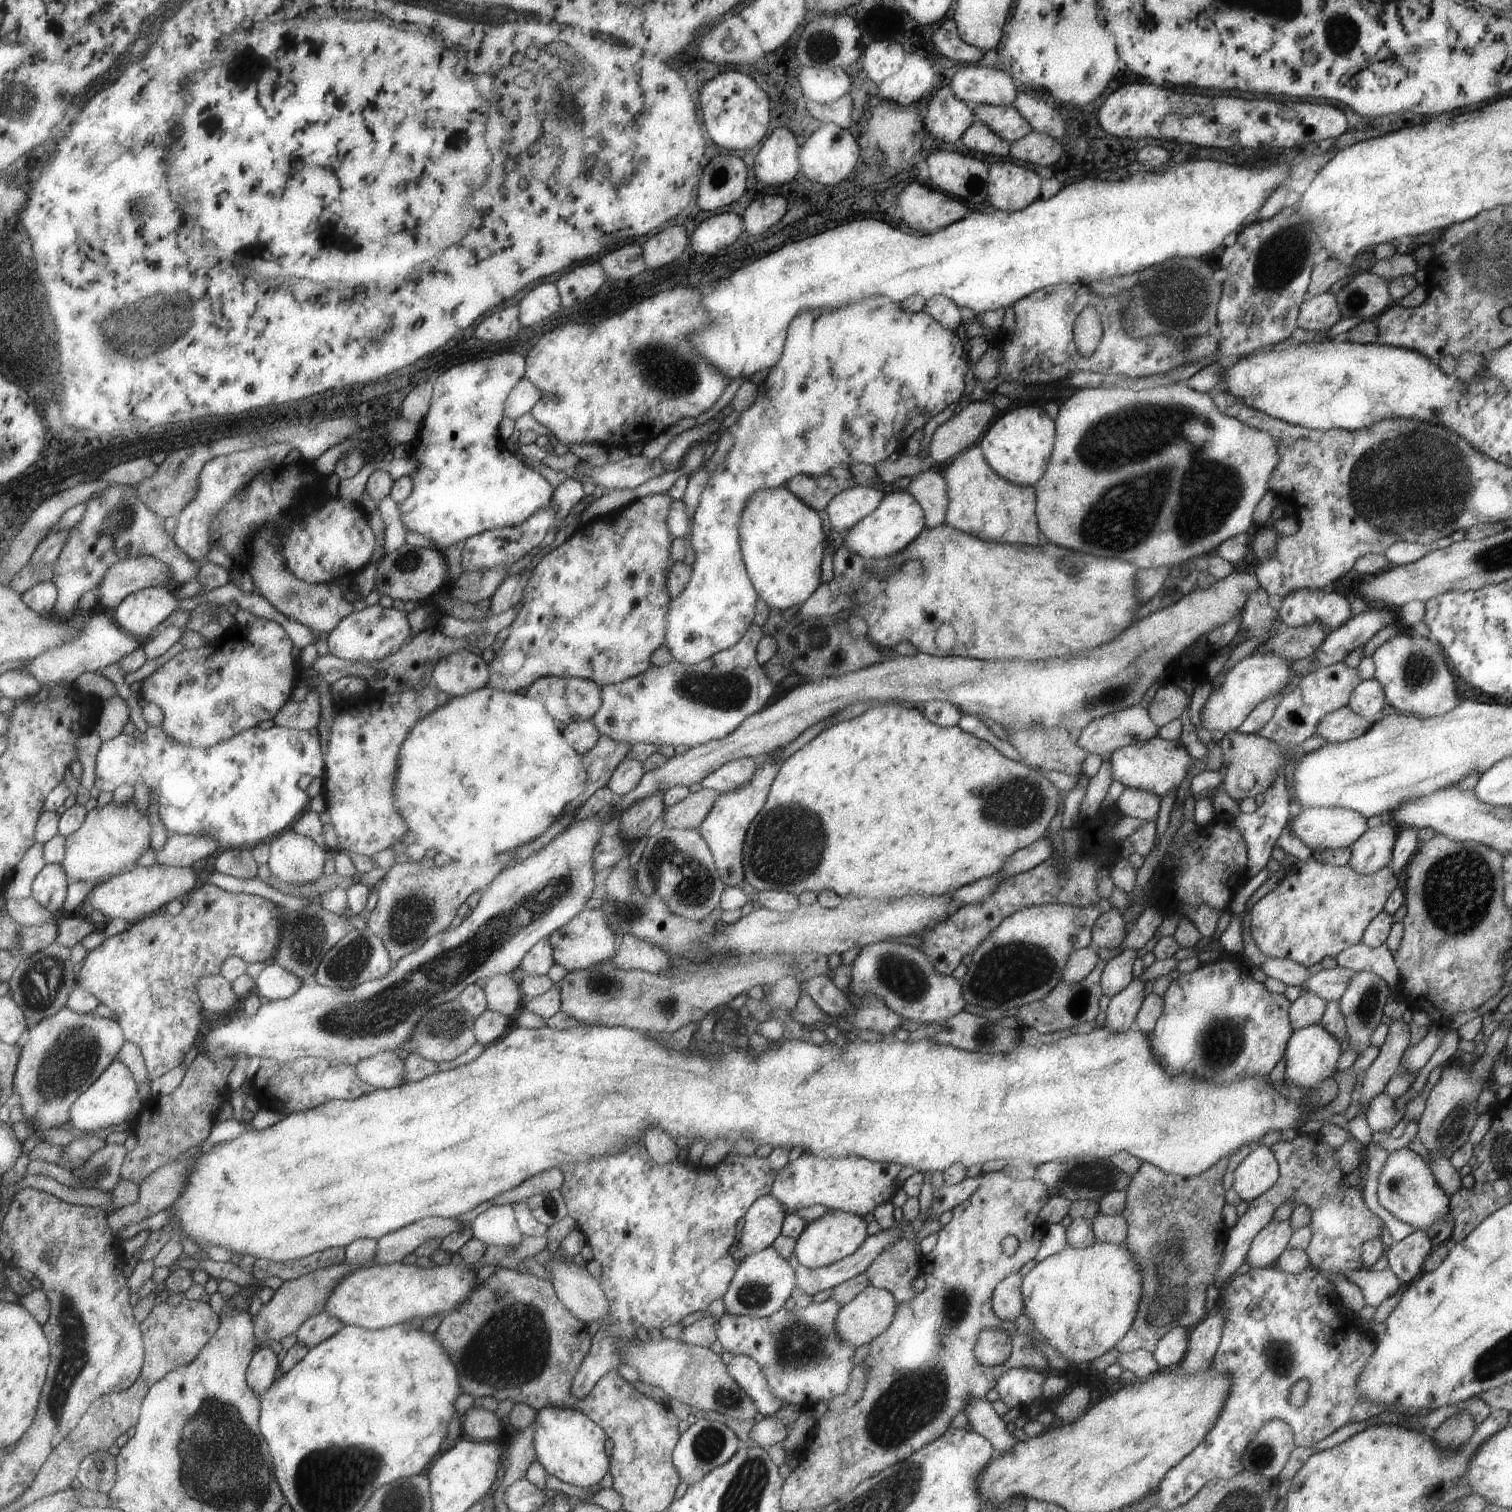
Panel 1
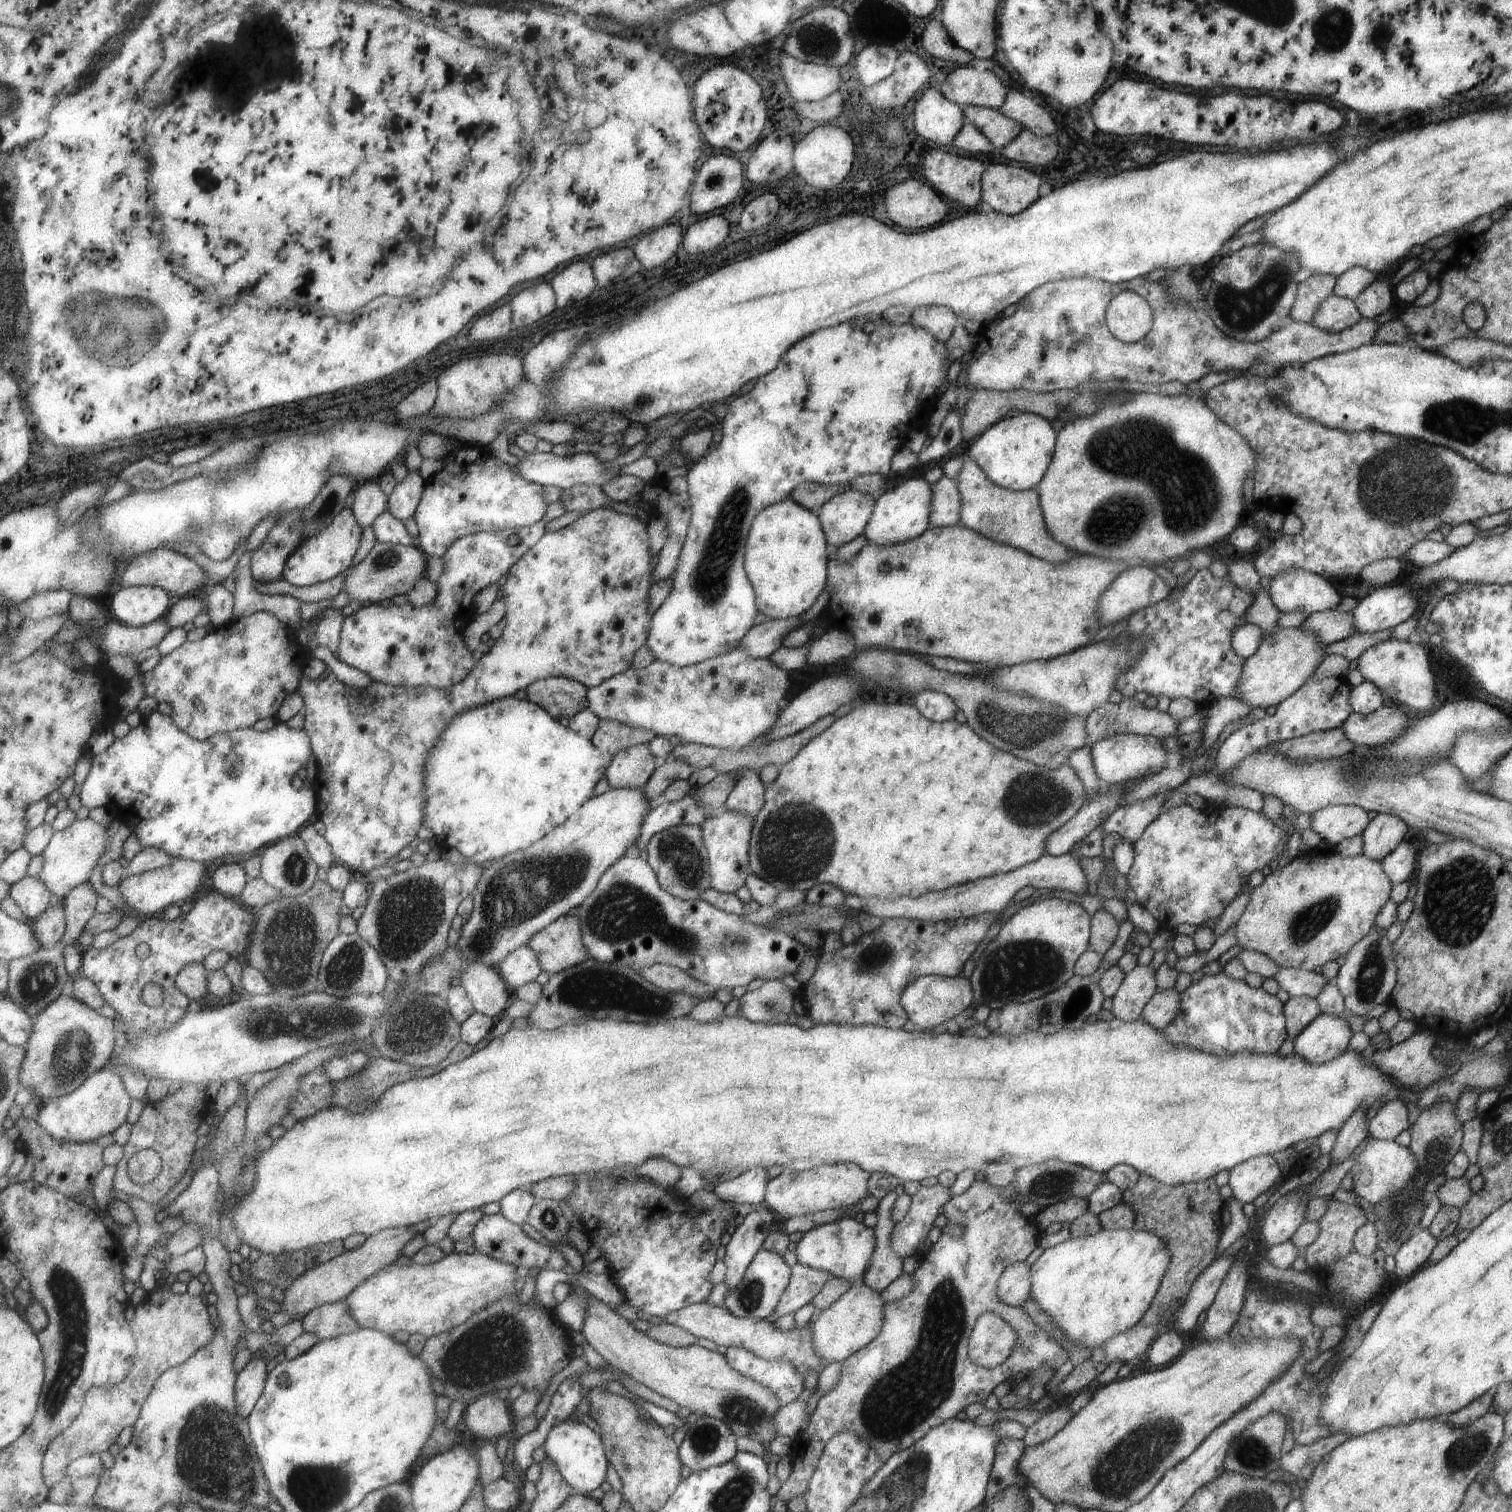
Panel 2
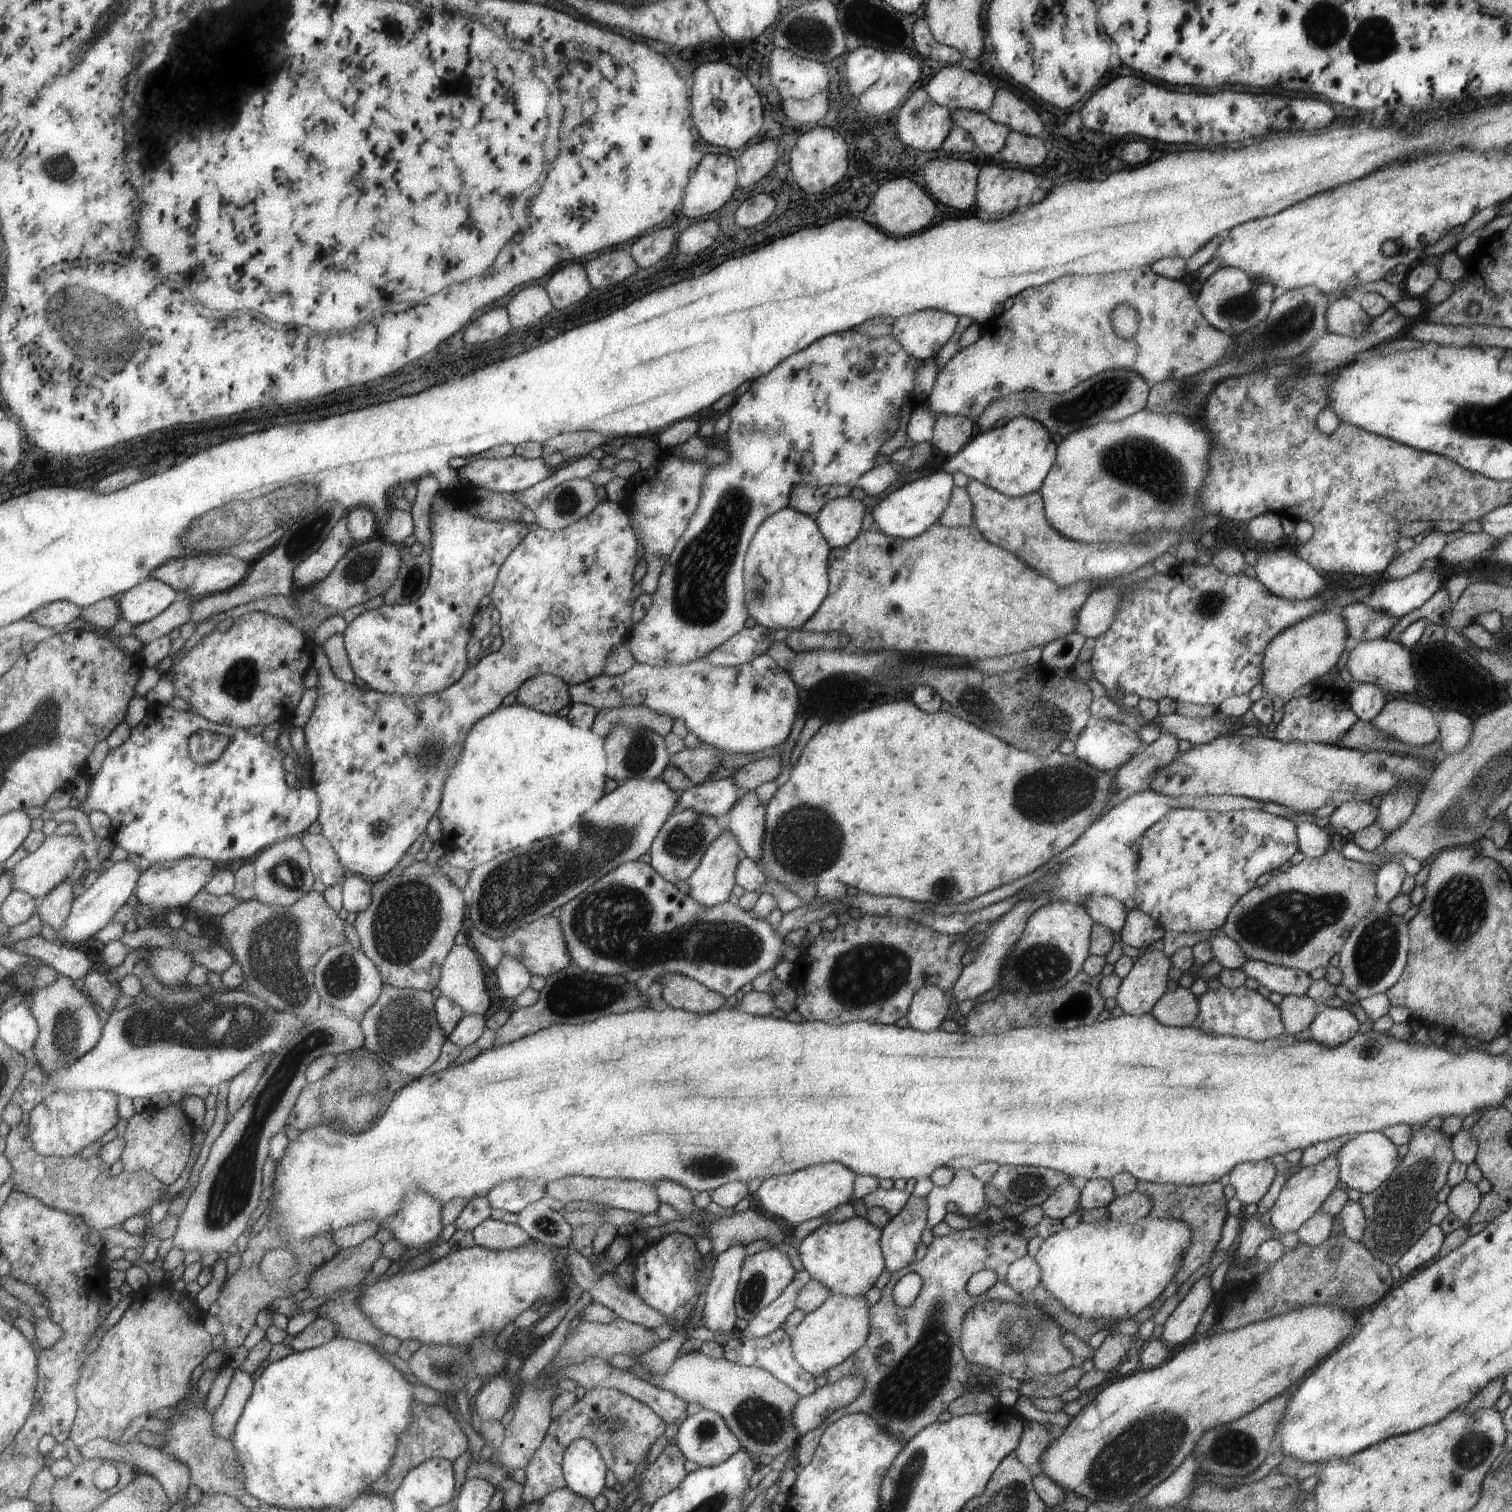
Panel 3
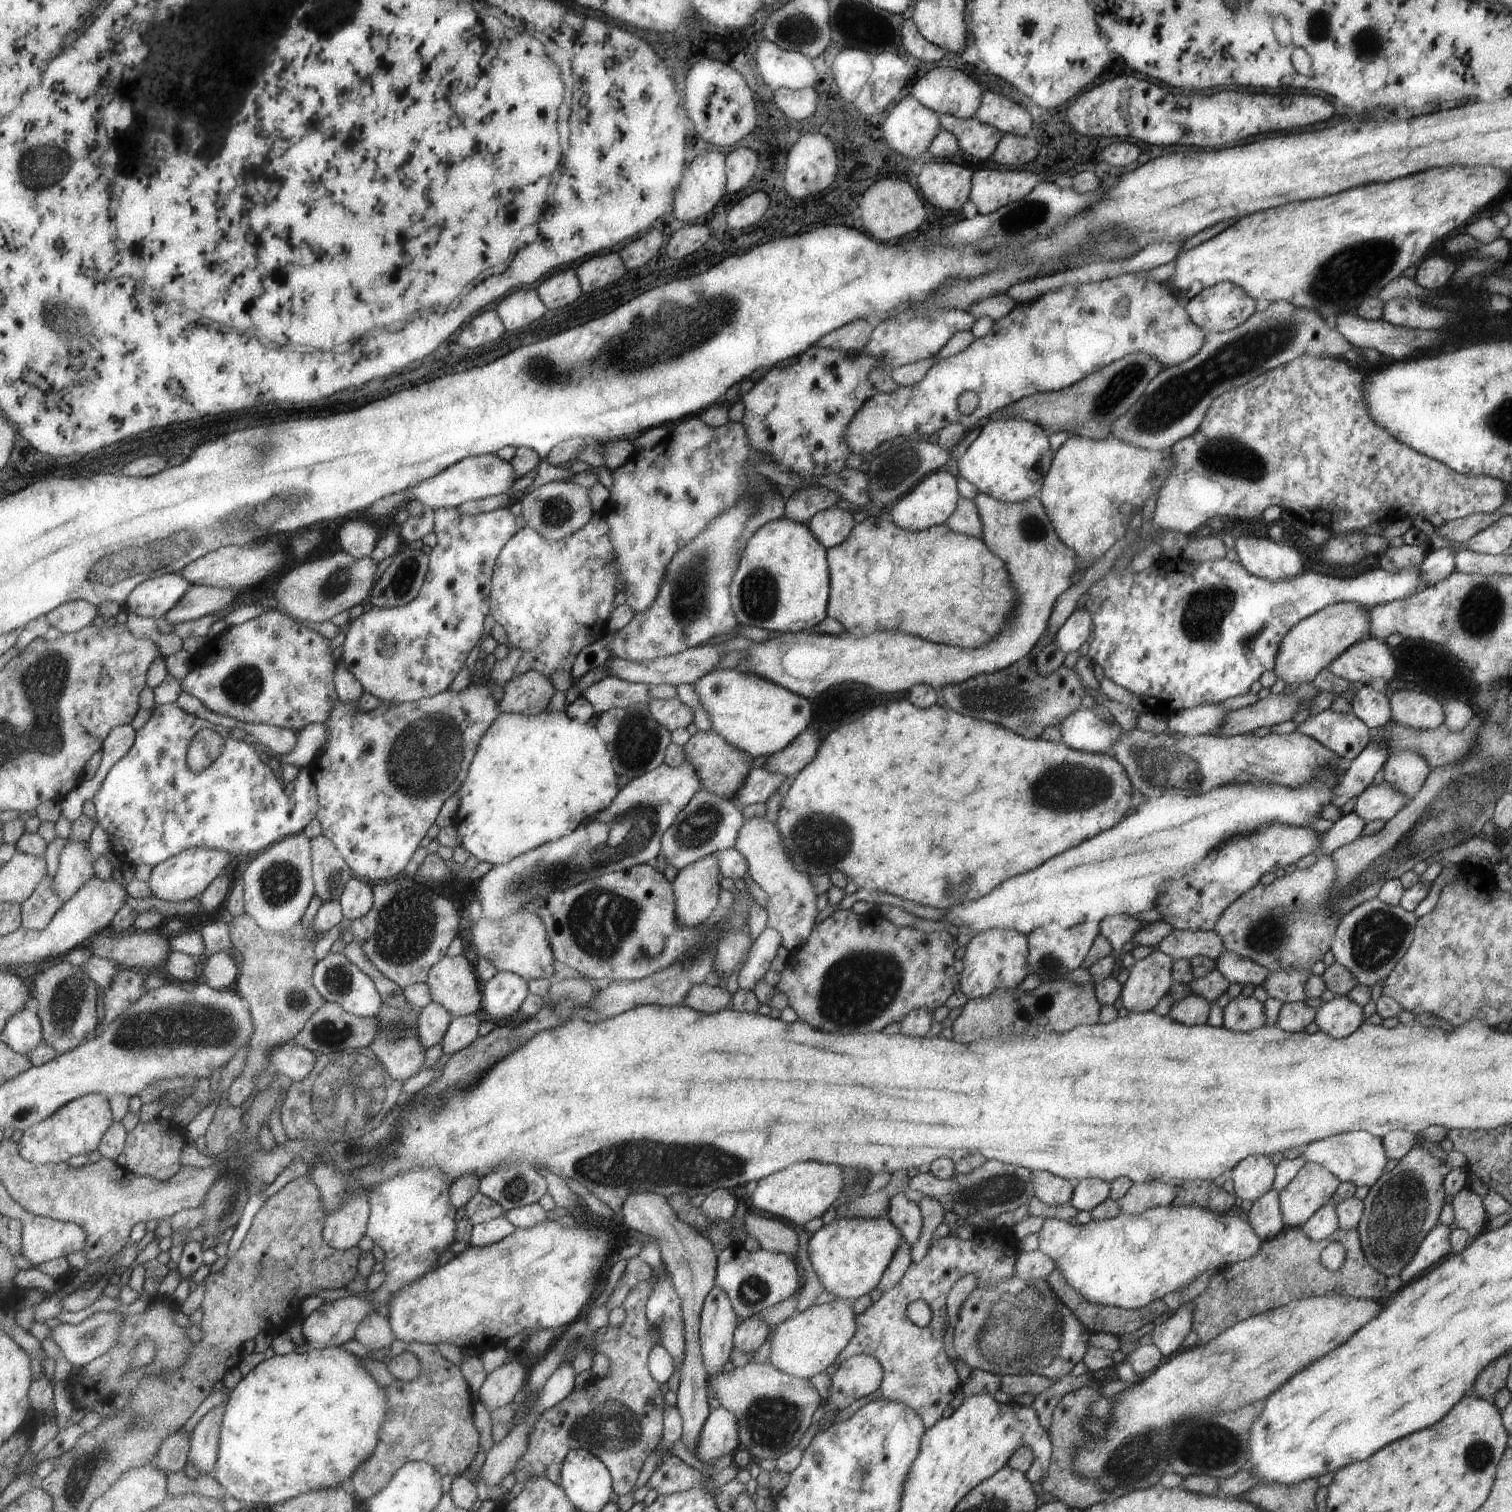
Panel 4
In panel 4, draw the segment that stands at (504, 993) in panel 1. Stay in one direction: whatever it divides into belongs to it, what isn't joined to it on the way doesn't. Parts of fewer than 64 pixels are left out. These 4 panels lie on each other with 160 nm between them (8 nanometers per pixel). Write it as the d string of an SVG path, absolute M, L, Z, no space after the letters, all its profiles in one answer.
M447 956L430 971L428 981L432 1001L443 1004L449 1014L455 1017L465 1017L482 1010L482 985L479 982L478 970L465 958L465 956Z

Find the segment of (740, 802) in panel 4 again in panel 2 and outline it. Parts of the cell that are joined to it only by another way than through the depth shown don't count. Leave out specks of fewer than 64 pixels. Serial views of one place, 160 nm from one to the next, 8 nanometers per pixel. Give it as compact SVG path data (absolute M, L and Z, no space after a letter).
M688 793L681 800L667 802L661 800L643 818L639 836L633 842L635 850L641 850L653 834L675 825L700 825L709 818L697 804L695 794Z

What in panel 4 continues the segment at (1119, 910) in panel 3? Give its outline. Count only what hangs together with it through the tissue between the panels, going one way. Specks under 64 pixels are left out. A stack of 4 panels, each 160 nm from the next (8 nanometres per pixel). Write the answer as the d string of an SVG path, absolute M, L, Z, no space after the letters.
M1113 914L1099 922L1099 933L1112 947L1112 956L1120 958L1121 948L1131 940L1131 936L1149 922L1139 922L1137 918L1125 914Z

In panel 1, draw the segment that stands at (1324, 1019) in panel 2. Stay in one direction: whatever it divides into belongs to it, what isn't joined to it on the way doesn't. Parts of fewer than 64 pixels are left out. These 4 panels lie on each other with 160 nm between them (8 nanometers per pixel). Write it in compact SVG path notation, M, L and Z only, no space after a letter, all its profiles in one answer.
M1319 1024L1293 1030L1286 1042L1282 1058L1286 1084L1300 1089L1314 1089L1329 1075L1334 1075L1339 1054L1341 1054L1339 1045L1339 1042Z

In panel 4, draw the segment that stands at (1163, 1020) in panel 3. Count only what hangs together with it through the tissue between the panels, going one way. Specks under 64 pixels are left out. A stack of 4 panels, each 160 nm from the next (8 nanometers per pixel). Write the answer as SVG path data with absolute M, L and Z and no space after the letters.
M1193 993L1174 1002L1166 1016L1178 1024L1194 1026L1206 1024L1208 1014L1209 1002Z

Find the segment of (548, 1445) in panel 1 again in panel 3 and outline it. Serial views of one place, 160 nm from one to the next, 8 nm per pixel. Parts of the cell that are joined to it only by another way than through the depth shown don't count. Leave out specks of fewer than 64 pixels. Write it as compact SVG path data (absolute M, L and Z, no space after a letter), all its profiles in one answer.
M585 1438L573 1440L565 1448L560 1466L564 1487L585 1500L592 1501L606 1488L605 1464L595 1446Z

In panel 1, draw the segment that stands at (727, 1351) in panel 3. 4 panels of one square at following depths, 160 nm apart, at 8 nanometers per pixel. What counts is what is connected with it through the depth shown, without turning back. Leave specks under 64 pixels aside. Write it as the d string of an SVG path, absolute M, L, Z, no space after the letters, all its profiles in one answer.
M734 1355L726 1369L737 1386L754 1402L756 1412L759 1414L771 1417L783 1405L769 1390L761 1367L751 1357Z

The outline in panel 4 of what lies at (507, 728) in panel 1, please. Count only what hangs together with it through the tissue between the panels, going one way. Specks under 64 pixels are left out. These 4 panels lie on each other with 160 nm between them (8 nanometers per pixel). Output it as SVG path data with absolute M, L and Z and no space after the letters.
M543 712L531 716L500 713L495 718L495 722L491 724L486 737L483 738L467 781L458 792L461 802L452 825L458 831L460 845L468 853L476 857L480 863L488 866L507 864L522 853L527 853L529 850L538 848L547 842L557 841L562 837L568 836L578 828L581 822L591 819L597 812L605 810L613 801L613 798L615 798L615 794L619 792L616 782L617 774L615 774L613 766L611 766L610 754L607 752L604 741L599 737L596 728L591 726L591 724L587 724L587 722L574 722L564 712Z

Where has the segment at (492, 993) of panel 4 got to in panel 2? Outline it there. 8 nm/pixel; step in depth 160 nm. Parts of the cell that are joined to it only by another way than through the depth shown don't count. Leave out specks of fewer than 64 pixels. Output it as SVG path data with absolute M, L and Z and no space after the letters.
M525 945L503 958L496 970L502 975L503 982L507 983L510 992L513 992L518 986L535 981L537 974L542 971L535 954Z

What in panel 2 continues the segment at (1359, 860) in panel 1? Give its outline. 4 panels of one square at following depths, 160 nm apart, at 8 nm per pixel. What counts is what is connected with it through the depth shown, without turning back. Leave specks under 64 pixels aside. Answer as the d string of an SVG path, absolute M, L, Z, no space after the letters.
M1377 814L1360 834L1363 840L1361 853L1380 862L1411 834L1411 830L1401 818Z

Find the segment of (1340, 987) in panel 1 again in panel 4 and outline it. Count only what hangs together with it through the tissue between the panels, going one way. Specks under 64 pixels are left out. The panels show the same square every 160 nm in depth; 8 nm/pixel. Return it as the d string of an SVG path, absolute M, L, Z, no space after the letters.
M1226 949L1213 962L1215 970L1227 980L1228 984L1252 984L1254 987L1261 987L1263 980L1269 976L1270 972L1256 965L1255 962L1240 958L1237 954Z

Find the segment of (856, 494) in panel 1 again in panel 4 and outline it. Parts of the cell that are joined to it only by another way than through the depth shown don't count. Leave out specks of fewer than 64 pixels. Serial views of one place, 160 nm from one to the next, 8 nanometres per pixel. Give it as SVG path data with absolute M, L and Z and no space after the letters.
M837 507L820 510L807 522L813 536L826 549L843 542L855 524L850 510L841 510Z

